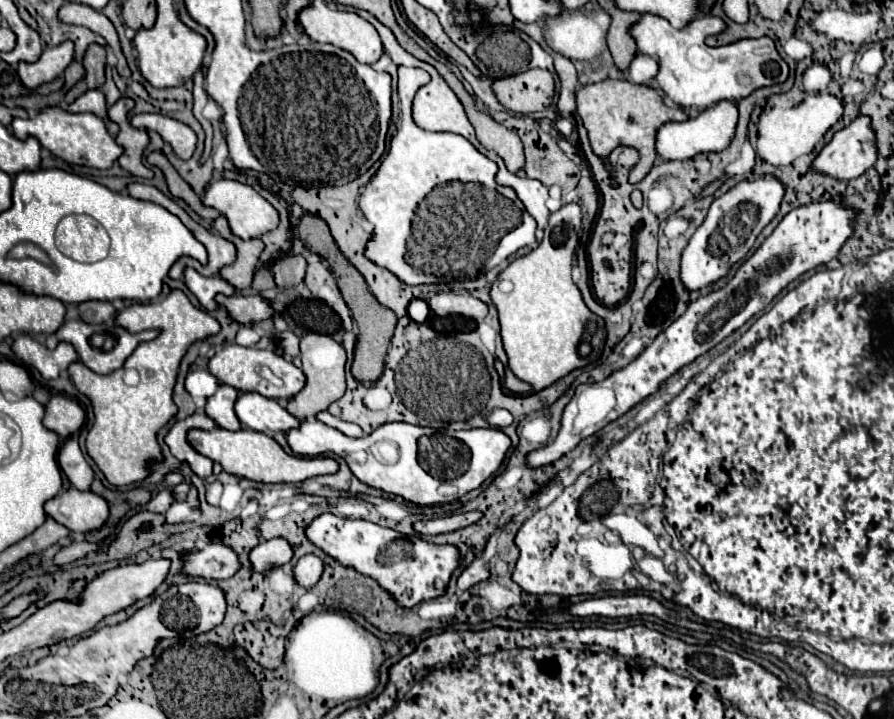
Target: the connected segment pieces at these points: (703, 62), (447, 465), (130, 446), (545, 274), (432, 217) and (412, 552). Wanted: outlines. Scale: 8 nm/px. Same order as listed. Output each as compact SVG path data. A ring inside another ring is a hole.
M643 14L629 32L637 44L637 52L657 60L659 72L655 74L655 82L659 88L683 108L709 108L719 100L739 102L757 88L787 80L789 66L775 50L775 42L771 38L735 42L735 46L723 48L705 46L707 36L721 34L723 30L725 20L719 16L697 16L685 28L677 30L661 16Z
M313 420L287 432L295 454L315 458L324 453L343 454L353 474L367 486L405 498L419 506L447 504L479 488L501 466L511 448L509 436L497 428L475 430L433 430L407 422L379 426L371 436L349 438L343 432Z
M173 290L161 302L129 306L117 316L117 324L133 332L141 332L143 328L157 328L161 330L161 334L151 342L143 342L131 354L127 364L111 374L99 376L83 362L73 362L69 366L69 376L75 382L77 390L91 400L95 412L95 424L87 434L89 456L97 462L97 466L111 484L127 486L131 482L147 478L147 460L163 460L157 442L157 432L177 414L177 406L173 402L173 388L177 382L179 362L183 354L195 340L205 340L207 336L217 334L221 326L213 316L195 308L181 290ZM129 366L137 366L141 374L141 382L137 386L127 386L123 382L123 370Z
M565 204L559 212L551 214L543 242L527 256L513 260L497 276L497 280L491 286L491 300L499 310L501 338L503 338L505 352L509 356L509 368L513 370L513 374L519 380L529 382L535 392L541 392L543 388L551 386L559 378L567 376L569 372L573 372L577 368L585 368L587 364L591 364L599 358L599 346L595 346L597 350L589 358L581 358L577 352L579 344L585 340L585 328L589 322L597 322L603 328L603 320L585 306L585 302L579 294L579 288L571 280L571 262L573 262L573 252L579 242L579 228L581 228L579 204Z
M403 112L401 126L391 138L385 160L359 198L365 218L375 226L371 244L365 252L367 258L391 270L399 280L411 286L481 276L487 260L505 234L519 224L537 228L537 222L525 212L515 190L499 186L495 174L497 164L483 156L469 140L451 132L437 134L421 130L411 114ZM413 214L415 230L411 230ZM405 252L411 264L405 260Z
M321 514L307 528L307 538L323 552L343 562L343 566L355 566L361 574L375 578L401 606L415 606L419 602L443 596L447 592L451 574L461 566L461 552L453 544L431 544L419 536L411 540L391 528L383 528L369 520L339 518L333 514Z

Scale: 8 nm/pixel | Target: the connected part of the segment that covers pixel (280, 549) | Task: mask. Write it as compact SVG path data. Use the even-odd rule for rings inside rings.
M285 538L261 540L259 546L251 550L251 562L257 572L265 572L287 564L293 558L293 548Z

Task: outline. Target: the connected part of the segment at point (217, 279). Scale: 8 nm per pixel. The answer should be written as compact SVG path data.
M185 268L185 284L187 288L199 298L199 302L207 308L207 310L217 310L217 302L215 296L217 294L225 294L225 296L233 296L237 290L233 284L229 284L227 280L223 280L221 276L201 276L197 270L193 268Z

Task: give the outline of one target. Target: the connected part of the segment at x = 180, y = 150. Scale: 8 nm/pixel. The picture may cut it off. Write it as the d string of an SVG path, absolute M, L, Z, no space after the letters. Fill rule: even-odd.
M135 114L131 118L131 124L135 128L155 130L165 142L169 142L175 150L175 154L181 160L189 160L197 146L197 134L187 124L161 116L161 114Z

